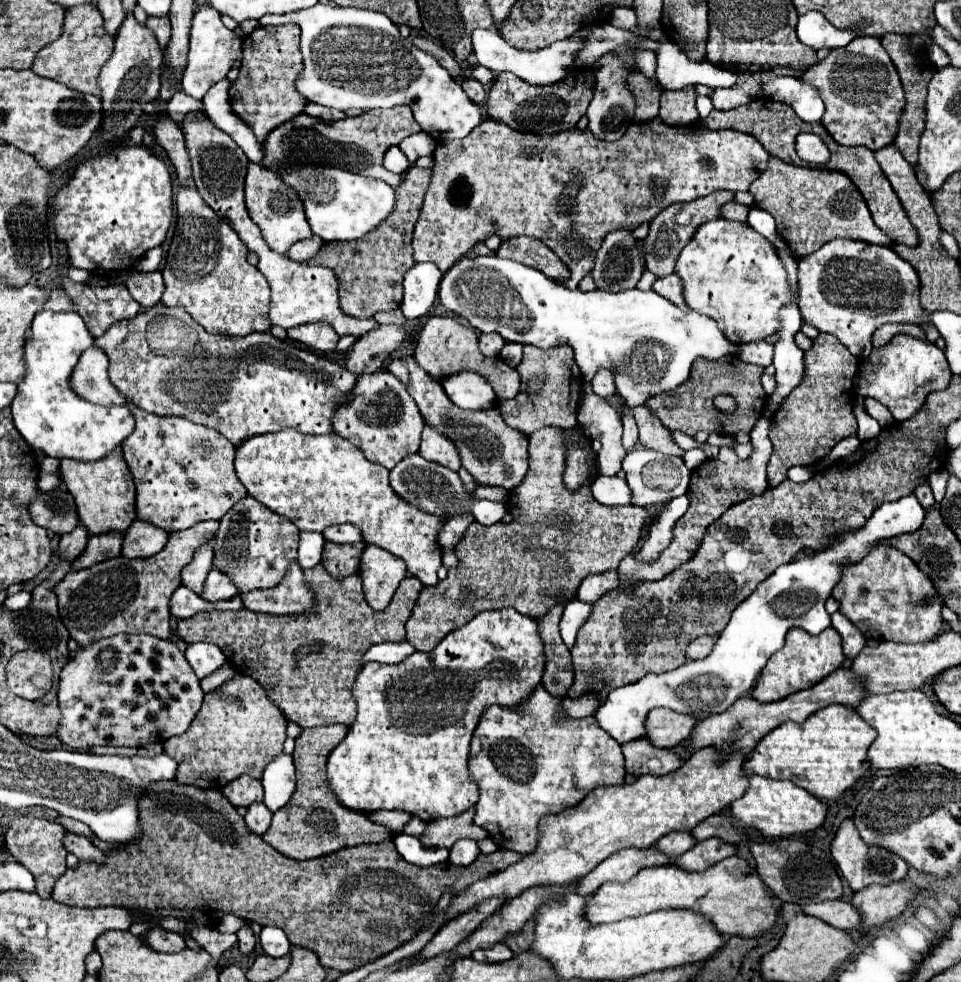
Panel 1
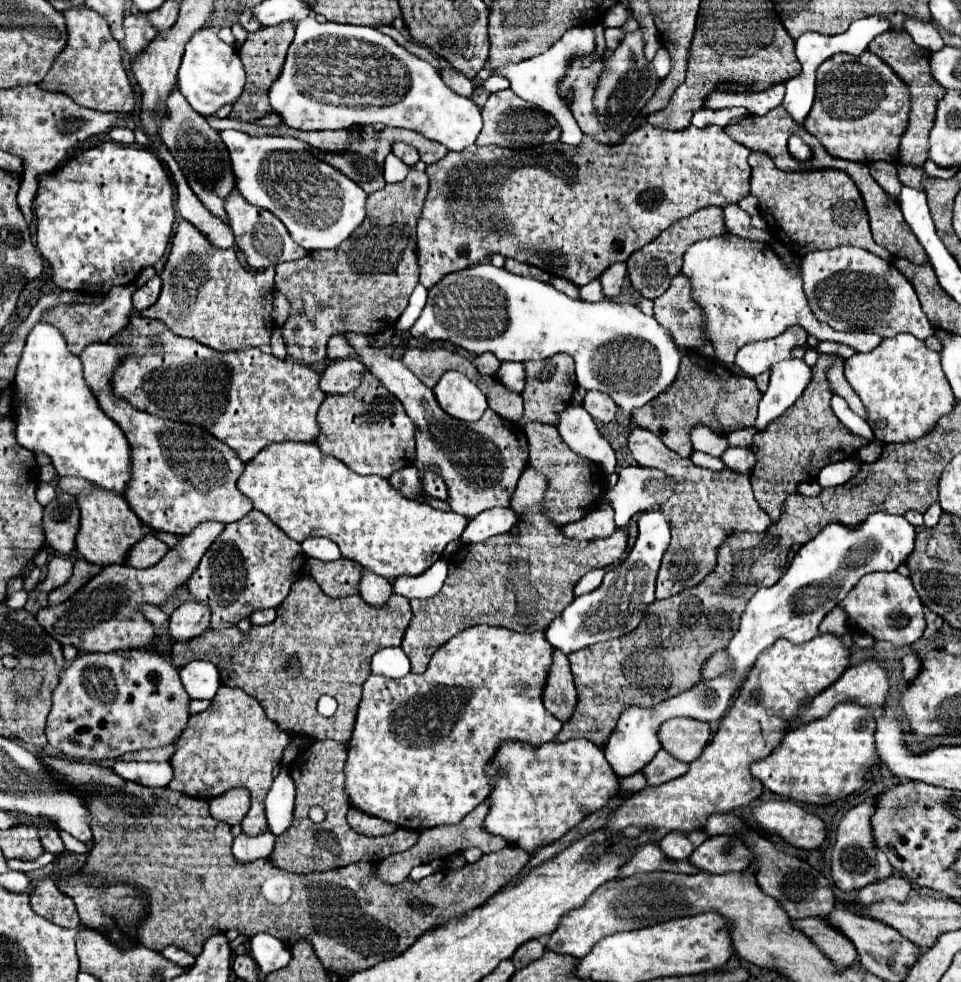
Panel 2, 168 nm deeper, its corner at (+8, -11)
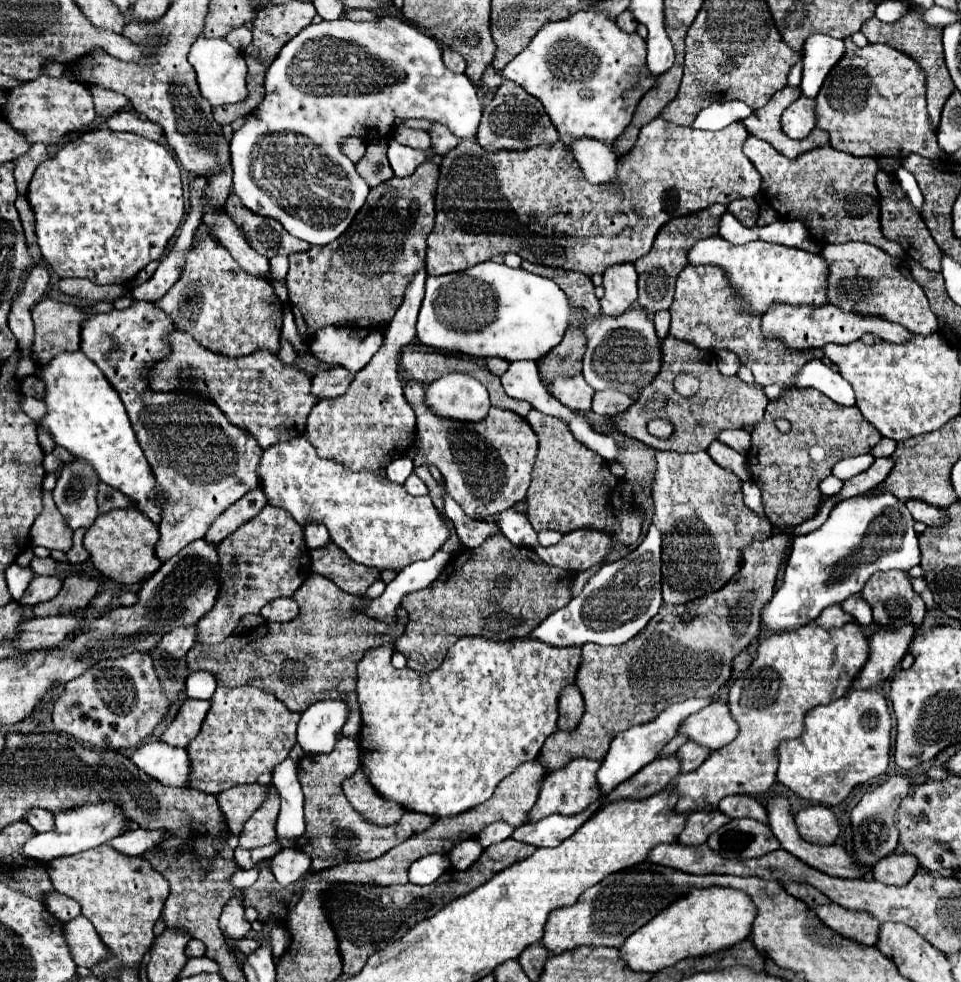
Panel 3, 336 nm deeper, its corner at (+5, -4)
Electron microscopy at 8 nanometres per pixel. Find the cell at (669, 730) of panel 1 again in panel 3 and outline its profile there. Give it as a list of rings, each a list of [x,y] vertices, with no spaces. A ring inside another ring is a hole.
[[[713,701],[705,709],[693,713],[683,721],[677,735],[689,737],[689,741],[695,741],[711,751],[731,743],[737,737],[737,723],[733,721],[727,703]]]

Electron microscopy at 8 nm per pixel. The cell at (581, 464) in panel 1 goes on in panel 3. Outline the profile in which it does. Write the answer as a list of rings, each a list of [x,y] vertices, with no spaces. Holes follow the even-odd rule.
[[[531,409],[527,421],[539,439],[539,451],[531,473],[531,485],[525,497],[527,517],[533,529],[555,529],[561,533],[569,533],[583,527],[599,531],[607,529],[609,533],[617,535],[619,541],[623,541],[625,545],[633,545],[641,533],[643,513],[633,507],[623,509],[623,479],[617,479],[597,453],[579,445],[579,441],[575,441],[569,427],[561,419]],[[611,517],[613,525],[605,525]]]

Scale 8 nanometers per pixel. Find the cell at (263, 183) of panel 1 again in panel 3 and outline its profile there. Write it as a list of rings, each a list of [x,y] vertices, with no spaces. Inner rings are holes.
[[[231,193],[231,197],[227,199],[225,209],[235,221],[235,225],[245,233],[249,245],[265,257],[291,255],[299,251],[307,251],[311,247],[309,243],[295,239],[291,233],[287,233],[283,225],[279,225],[279,221],[271,217],[263,217],[259,213],[251,213],[251,209],[247,209],[235,193]]]

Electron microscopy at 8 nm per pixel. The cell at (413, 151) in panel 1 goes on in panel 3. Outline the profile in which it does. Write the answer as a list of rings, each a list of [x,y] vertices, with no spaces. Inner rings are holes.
[[[399,127],[395,139],[401,145],[407,145],[407,147],[413,147],[413,149],[419,149],[419,151],[429,151],[429,145],[431,145],[429,143],[429,135],[425,131],[407,129],[407,127]]]

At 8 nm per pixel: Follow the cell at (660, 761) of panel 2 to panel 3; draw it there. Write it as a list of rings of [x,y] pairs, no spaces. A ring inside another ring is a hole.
[[[687,741],[687,743],[675,753],[677,759],[679,759],[679,763],[681,763],[681,773],[689,773],[689,771],[697,769],[697,767],[707,759],[709,753],[711,753],[711,751],[703,749],[701,745],[697,745],[697,743],[693,743],[693,741]]]

